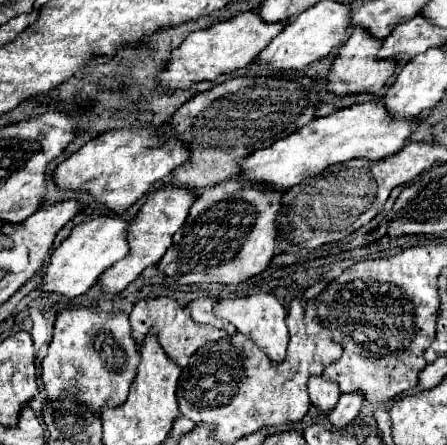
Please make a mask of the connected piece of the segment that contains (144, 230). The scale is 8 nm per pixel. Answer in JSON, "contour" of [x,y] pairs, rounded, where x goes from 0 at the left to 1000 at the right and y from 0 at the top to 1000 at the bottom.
{"contour":[[[367,418],[340,436],[327,440],[322,463],[313,467],[313,476],[304,481],[304,490],[295,494],[295,512],[286,512],[286,575],[277,575],[273,584],[264,584],[260,593],[251,593],[224,625],[219,638],[237,661],[264,661],[273,656],[291,634],[300,634],[322,602],[349,593],[367,566],[380,553],[380,539],[389,530],[389,521],[412,503],[421,472],[430,463],[438,445],[425,436],[425,427],[416,422],[394,422],[394,418]]]}

